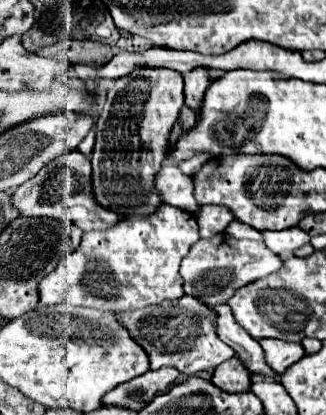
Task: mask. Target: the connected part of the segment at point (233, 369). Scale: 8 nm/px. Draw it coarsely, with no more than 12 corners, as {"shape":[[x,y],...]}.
{"shape":[[237,357],[219,365],[211,381],[227,393],[251,389],[251,373]]}

